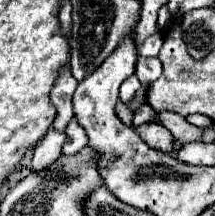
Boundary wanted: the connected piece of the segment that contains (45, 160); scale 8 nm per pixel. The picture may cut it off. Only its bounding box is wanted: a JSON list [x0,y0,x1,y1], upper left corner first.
[32,129,66,171]

